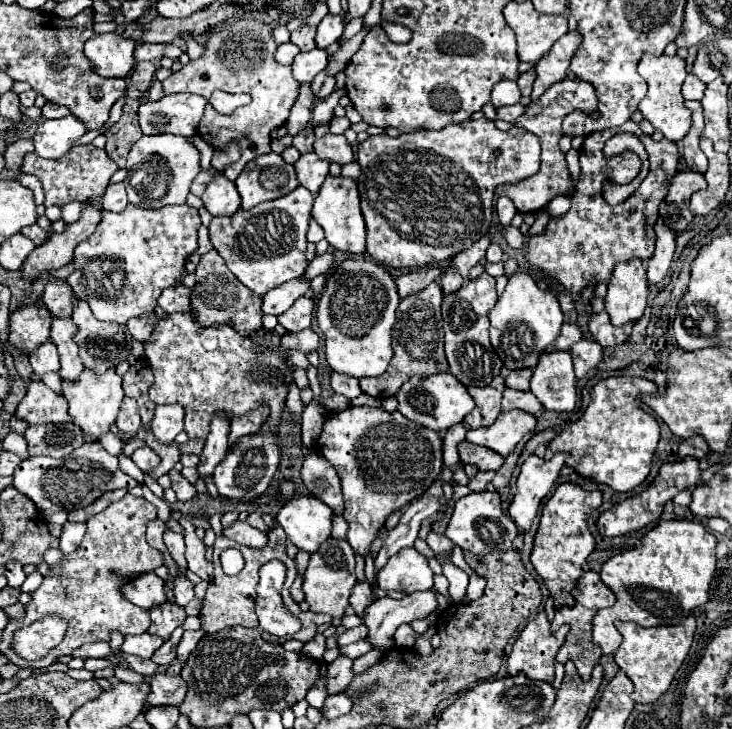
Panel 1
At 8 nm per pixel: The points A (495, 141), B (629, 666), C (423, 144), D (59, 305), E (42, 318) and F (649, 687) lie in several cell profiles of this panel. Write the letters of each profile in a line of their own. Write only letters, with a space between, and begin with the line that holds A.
A C
B F
D
E

